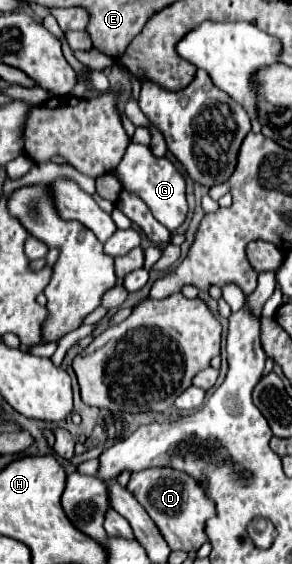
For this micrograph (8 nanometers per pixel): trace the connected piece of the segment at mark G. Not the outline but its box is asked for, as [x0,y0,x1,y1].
[117,143,187,231]

